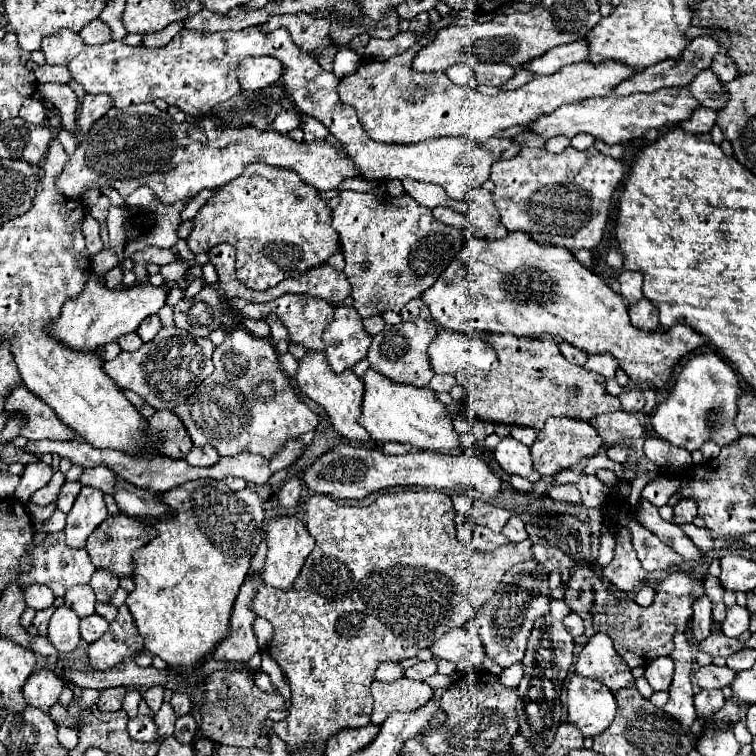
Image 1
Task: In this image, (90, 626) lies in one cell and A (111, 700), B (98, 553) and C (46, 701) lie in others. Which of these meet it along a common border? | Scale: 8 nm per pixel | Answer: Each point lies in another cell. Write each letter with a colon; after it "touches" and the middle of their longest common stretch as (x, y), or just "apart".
A: apart
B: apart
C: apart

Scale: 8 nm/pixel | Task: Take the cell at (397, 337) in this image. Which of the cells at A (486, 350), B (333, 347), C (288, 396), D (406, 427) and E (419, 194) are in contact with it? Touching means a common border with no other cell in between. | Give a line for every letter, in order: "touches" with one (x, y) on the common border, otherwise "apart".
A: touches (428, 353)
B: touches (368, 347)
C: apart
D: touches (396, 381)
E: apart

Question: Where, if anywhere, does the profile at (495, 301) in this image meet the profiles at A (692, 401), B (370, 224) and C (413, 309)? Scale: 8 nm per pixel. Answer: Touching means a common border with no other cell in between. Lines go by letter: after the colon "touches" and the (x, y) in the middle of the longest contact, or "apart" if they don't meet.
A: touches (691, 354)
B: touches (445, 268)
C: touches (428, 309)

